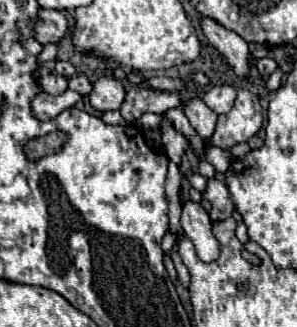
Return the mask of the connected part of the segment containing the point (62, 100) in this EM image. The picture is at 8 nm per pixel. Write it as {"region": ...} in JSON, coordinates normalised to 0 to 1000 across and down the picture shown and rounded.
{"region":[[[229,272],[209,291],[189,291],[189,297],[175,297],[162,284],[128,284],[108,303],[101,327],[108,327],[108,346],[114,346],[121,364],[168,370],[168,364],[189,364],[209,339],[249,327],[263,309],[276,309],[276,297],[263,284],[249,284],[249,278]]]}

